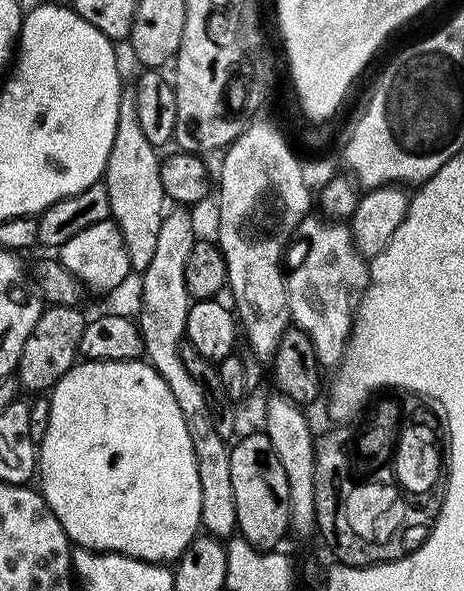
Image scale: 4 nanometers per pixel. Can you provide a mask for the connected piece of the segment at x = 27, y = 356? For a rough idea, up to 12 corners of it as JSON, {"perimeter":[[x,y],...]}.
{"perimeter":[[47,306],[20,353],[23,392],[79,362],[81,306]]}

